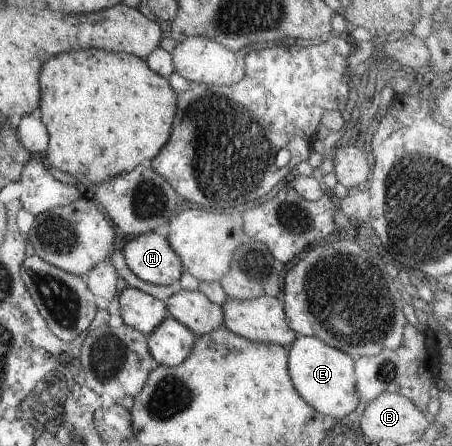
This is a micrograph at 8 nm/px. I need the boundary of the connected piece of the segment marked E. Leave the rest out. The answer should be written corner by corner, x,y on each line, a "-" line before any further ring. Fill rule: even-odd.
299,336
288,349
288,371
301,398
320,413
333,417
338,422
349,418
359,406
359,393
356,391
354,358
342,350
329,346
317,337

